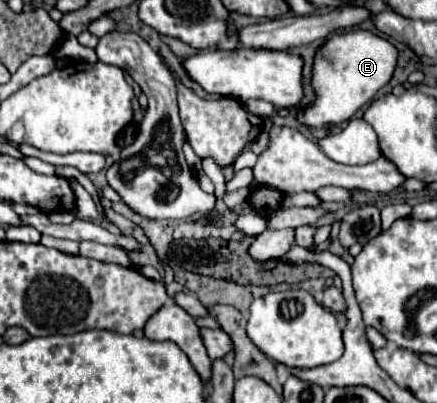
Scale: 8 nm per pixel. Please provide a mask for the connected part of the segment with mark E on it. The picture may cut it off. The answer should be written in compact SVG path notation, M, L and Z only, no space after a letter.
M352 29L340 35L332 35L314 53L312 63L312 91L314 101L310 101L296 119L314 129L324 129L330 125L342 125L354 117L354 113L370 103L374 95L392 79L398 63L398 49L384 37L366 31Z

